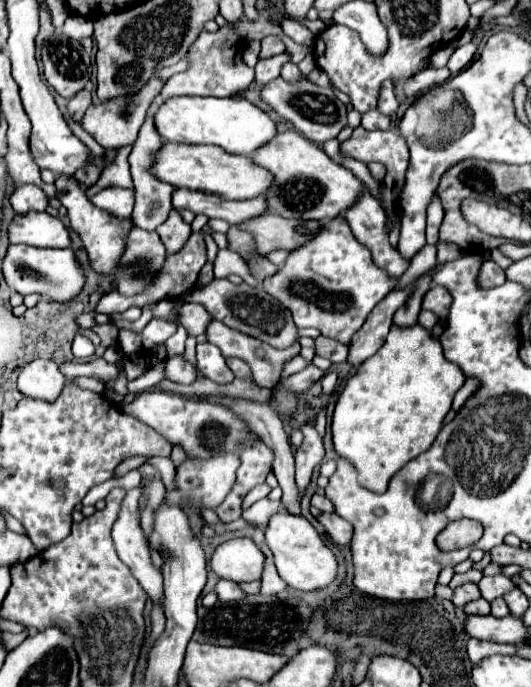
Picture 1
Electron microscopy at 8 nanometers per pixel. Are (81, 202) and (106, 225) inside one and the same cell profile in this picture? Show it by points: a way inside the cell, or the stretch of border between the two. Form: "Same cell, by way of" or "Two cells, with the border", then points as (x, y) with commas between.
Same cell, by way of (99, 230)

